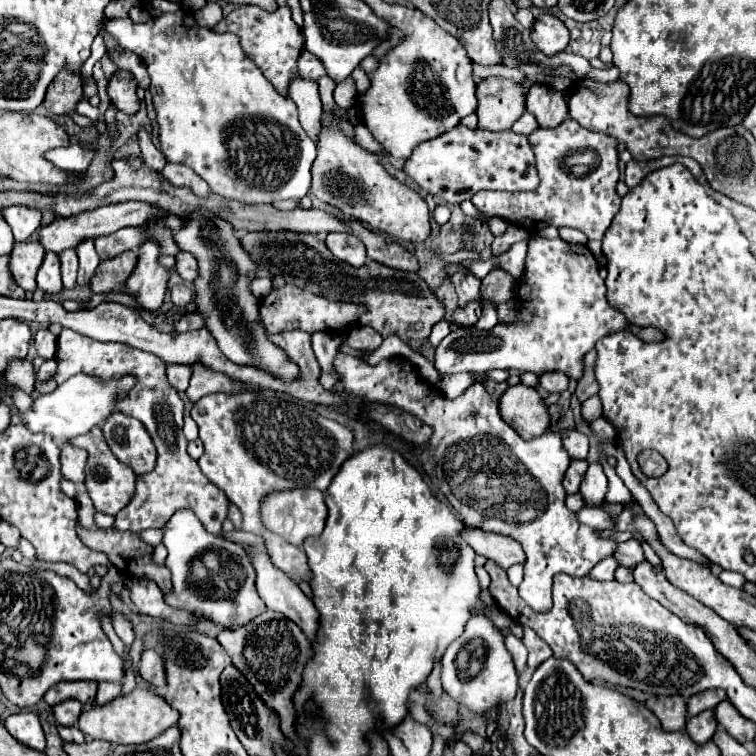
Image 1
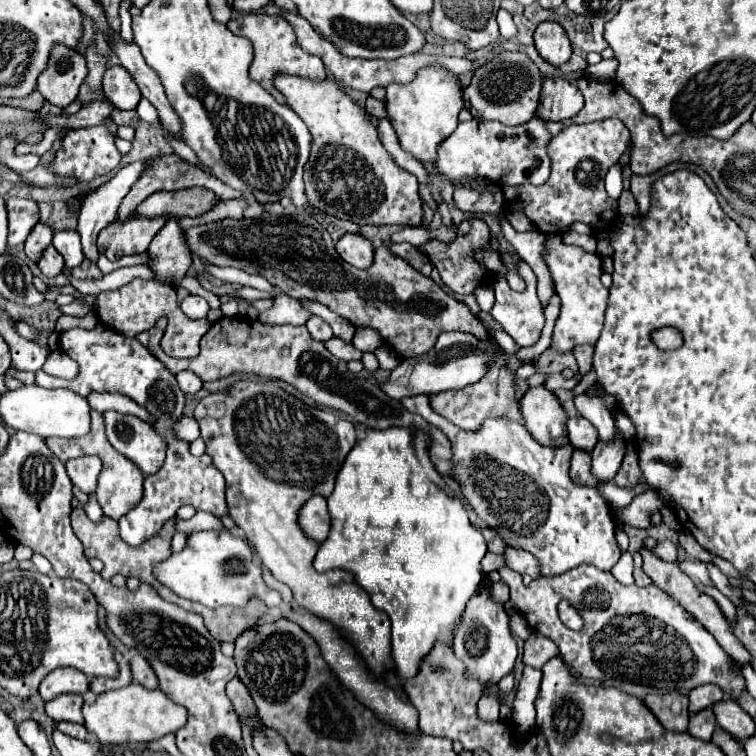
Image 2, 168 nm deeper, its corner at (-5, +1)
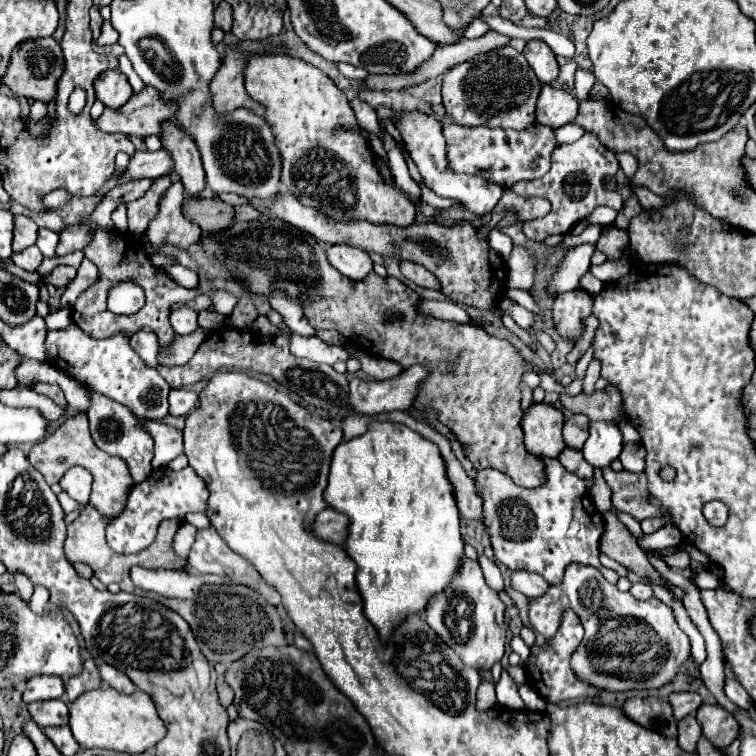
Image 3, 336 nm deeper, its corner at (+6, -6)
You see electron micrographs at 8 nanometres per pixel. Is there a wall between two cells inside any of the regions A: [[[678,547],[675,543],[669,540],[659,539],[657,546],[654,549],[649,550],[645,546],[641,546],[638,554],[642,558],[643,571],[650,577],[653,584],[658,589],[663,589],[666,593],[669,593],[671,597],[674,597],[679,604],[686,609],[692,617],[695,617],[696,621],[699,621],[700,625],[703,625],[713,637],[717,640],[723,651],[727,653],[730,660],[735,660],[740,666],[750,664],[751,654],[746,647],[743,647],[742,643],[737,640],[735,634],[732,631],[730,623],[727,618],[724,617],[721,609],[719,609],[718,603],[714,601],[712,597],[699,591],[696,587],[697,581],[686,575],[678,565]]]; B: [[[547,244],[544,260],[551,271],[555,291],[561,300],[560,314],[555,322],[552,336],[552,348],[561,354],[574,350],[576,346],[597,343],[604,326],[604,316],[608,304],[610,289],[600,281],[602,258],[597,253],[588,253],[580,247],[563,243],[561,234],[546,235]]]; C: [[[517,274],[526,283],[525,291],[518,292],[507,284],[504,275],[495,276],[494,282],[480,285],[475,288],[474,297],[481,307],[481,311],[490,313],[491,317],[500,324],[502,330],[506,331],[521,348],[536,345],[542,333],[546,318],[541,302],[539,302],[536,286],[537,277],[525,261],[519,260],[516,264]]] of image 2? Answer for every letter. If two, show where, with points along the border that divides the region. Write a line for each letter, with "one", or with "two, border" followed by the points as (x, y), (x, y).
A: two, border (652, 549), (660, 558), (677, 562)
B: one
C: two, border (491, 283), (494, 301), (488, 312)

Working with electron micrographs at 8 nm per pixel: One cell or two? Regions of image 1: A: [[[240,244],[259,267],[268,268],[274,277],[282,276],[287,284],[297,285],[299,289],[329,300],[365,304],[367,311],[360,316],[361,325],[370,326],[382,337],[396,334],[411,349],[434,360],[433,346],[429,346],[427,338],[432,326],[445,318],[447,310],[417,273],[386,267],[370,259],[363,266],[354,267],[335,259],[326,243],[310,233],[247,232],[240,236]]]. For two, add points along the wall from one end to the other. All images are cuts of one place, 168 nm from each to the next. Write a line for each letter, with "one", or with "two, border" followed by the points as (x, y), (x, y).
A: one

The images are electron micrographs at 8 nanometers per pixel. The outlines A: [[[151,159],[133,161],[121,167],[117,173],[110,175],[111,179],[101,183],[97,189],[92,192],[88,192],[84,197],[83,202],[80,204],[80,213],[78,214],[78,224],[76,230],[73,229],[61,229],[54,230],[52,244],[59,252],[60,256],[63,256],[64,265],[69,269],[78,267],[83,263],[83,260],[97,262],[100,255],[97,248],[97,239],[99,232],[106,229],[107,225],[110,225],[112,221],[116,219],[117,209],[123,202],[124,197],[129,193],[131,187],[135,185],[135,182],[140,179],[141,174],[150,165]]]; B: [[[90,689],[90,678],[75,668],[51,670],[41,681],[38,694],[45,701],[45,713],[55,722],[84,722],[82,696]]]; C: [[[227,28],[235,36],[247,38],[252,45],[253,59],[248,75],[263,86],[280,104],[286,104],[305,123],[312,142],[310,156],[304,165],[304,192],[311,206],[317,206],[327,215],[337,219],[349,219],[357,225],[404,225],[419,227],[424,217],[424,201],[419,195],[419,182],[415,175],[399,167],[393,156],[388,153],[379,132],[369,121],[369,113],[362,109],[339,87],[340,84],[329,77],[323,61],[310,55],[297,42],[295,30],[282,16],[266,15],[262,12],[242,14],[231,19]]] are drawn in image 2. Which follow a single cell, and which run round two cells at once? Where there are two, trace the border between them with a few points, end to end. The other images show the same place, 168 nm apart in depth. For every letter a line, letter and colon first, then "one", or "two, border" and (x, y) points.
A: two, border (76, 230), (80, 238), (82, 252), (86, 257)
B: two, border (81, 695), (78, 693), (63, 693), (54, 696), (46, 702)
C: two, border (328, 77), (315, 80), (294, 73), (279, 72), (272, 82), (284, 96), (286, 103)

